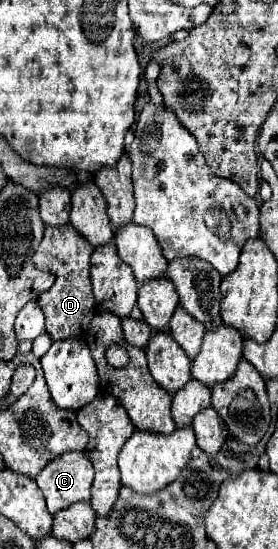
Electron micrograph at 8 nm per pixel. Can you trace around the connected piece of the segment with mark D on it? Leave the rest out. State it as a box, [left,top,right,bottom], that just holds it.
[33,225,95,341]

